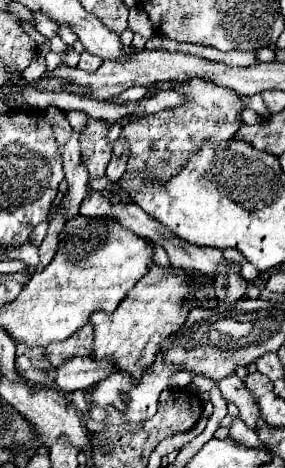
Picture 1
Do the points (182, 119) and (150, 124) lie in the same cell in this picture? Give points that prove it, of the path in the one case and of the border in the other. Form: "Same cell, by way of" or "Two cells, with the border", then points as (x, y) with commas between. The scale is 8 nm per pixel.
Same cell, by way of (166, 119)

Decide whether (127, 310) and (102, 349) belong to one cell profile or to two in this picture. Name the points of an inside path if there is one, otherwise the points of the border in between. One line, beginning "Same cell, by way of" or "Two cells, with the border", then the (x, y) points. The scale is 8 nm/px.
Same cell, by way of (104, 345)

